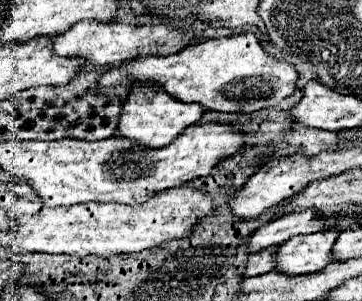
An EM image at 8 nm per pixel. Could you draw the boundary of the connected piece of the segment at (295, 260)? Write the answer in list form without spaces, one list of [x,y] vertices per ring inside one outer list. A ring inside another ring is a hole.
[[[323,230],[309,236],[293,236],[281,244],[275,254],[277,270],[289,276],[323,270],[329,262],[333,262],[331,250],[339,232],[341,230]]]

